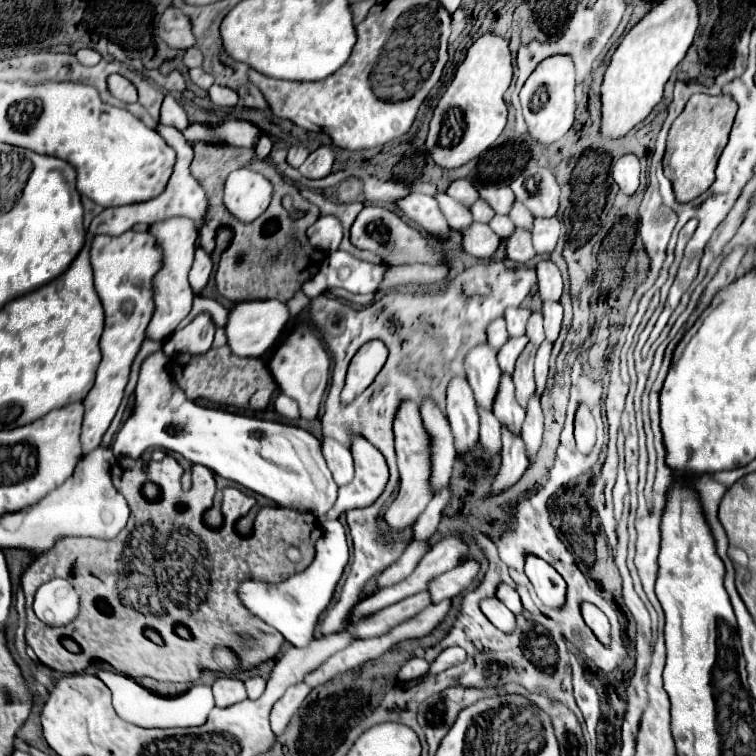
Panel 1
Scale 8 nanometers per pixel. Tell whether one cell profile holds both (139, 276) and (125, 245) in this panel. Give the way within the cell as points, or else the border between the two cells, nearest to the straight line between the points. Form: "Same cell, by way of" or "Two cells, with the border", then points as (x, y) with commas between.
Same cell, by way of (131, 260)

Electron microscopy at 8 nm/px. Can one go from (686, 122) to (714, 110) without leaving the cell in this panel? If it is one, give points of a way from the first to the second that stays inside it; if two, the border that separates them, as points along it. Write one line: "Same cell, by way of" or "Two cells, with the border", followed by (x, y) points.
Same cell, by way of (708, 116)

